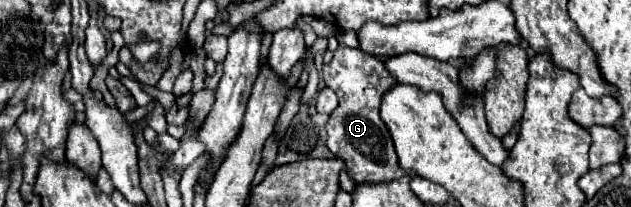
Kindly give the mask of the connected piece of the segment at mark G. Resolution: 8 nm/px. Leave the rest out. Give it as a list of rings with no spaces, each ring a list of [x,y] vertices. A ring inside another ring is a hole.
[[[340,45],[332,61],[322,67],[322,79],[338,95],[338,107],[334,109],[334,113],[326,123],[326,133],[328,133],[326,145],[334,153],[334,157],[346,163],[354,183],[366,183],[366,181],[378,183],[378,181],[398,179],[402,175],[414,177],[414,173],[404,173],[402,169],[398,169],[398,157],[394,151],[390,131],[380,117],[380,103],[384,93],[398,83],[386,69],[384,61],[380,61],[378,57],[370,57],[360,49]]]

